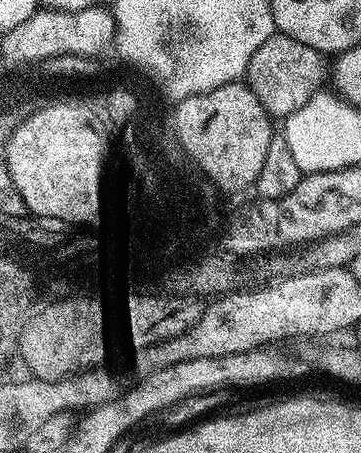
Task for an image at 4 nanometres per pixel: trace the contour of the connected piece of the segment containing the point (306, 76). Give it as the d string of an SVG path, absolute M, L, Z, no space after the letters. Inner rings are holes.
M277 32L270 35L256 52L252 52L252 60L248 60L248 68L244 82L260 100L268 114L278 120L285 118L296 108L304 108L312 96L319 93L321 82L324 82L323 55L317 50L308 48L308 44L300 44L300 40L292 40L292 36L284 36Z

